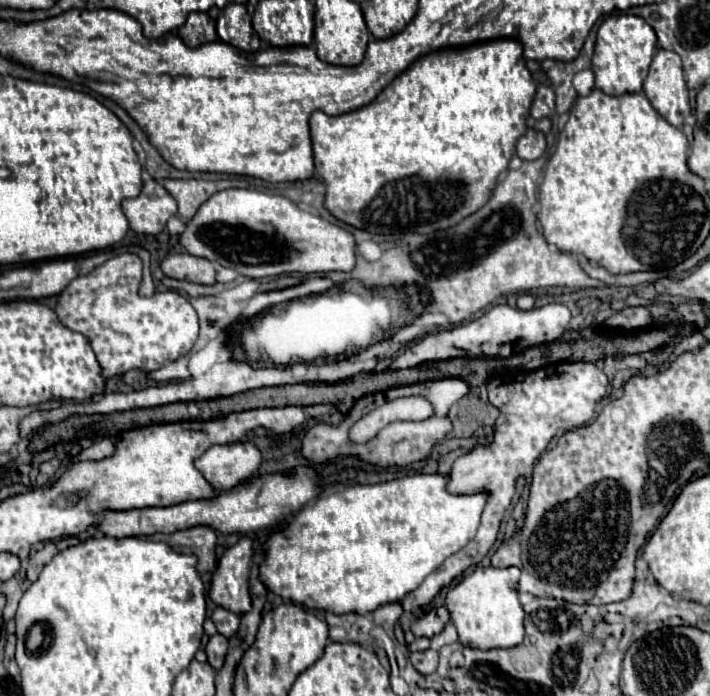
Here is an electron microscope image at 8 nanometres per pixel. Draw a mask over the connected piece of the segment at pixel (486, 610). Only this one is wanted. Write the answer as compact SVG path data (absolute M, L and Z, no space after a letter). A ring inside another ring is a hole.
M478 567L474 573L464 577L446 595L446 609L450 611L452 623L458 631L458 641L464 647L474 649L506 649L516 647L524 639L524 611L518 603L516 583L520 579L520 569L496 569Z

